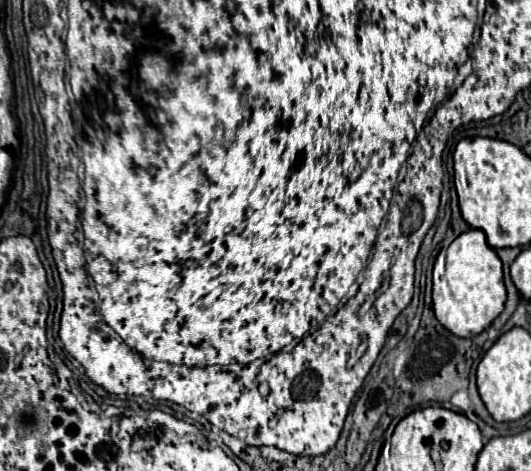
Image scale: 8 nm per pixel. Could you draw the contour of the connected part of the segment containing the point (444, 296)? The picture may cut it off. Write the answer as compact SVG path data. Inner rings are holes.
M472 228L460 234L447 250L440 251L432 271L432 308L436 320L446 330L460 338L472 338L492 324L492 320L504 310L504 302L506 288L502 278L502 262L488 246L482 230Z

